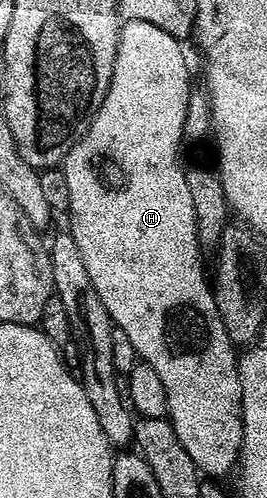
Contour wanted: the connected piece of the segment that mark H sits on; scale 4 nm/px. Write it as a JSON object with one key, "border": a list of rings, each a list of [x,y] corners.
{"border":[[[144,20],[123,21],[122,31],[118,37],[118,47],[116,48],[116,64],[112,68],[112,80],[108,84],[108,92],[104,96],[104,100],[100,104],[100,108],[96,112],[96,116],[90,121],[90,126],[86,130],[84,136],[80,136],[80,140],[70,151],[66,159],[60,163],[60,169],[64,172],[64,176],[68,176],[69,199],[71,201],[68,211],[70,223],[68,229],[72,237],[76,240],[76,248],[80,248],[80,256],[84,259],[84,268],[88,268],[88,280],[92,280],[92,288],[96,288],[96,296],[100,296],[100,304],[104,304],[104,308],[108,312],[111,322],[114,323],[116,329],[120,332],[126,333],[128,341],[131,342],[132,348],[136,348],[139,359],[147,362],[159,374],[160,380],[164,384],[164,396],[168,396],[168,408],[166,413],[169,417],[172,428],[176,428],[176,436],[180,436],[180,444],[184,444],[184,452],[188,452],[188,456],[192,456],[194,466],[201,472],[207,479],[222,480],[222,477],[229,472],[233,471],[239,465],[240,455],[242,453],[242,393],[240,392],[240,376],[238,375],[238,360],[239,355],[236,353],[236,347],[230,341],[228,332],[224,328],[224,320],[218,311],[218,305],[214,299],[214,291],[211,283],[208,281],[208,274],[202,271],[202,253],[203,247],[198,240],[198,229],[196,228],[196,212],[192,208],[192,195],[188,193],[188,184],[186,183],[186,171],[184,169],[184,162],[178,159],[178,145],[183,145],[184,139],[182,137],[182,129],[184,128],[184,116],[188,112],[188,100],[192,93],[190,87],[190,66],[186,63],[186,54],[182,51],[183,43],[179,39],[174,38],[163,28],[158,28],[156,24],[146,23]]]}

